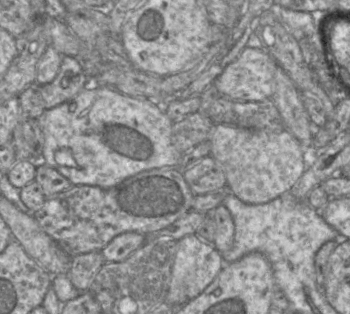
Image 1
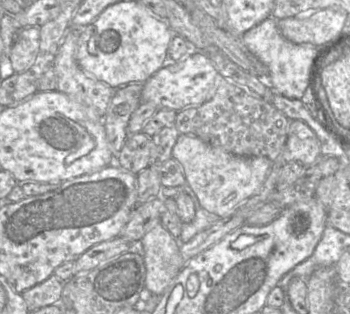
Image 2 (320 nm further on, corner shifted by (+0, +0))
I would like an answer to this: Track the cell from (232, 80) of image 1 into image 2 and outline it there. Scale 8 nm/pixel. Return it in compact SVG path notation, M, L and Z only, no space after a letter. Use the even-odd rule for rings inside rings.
M203 52L188 55L179 61L169 61L143 83L142 102L152 102L158 109L181 111L186 107L196 107L209 101L215 94L221 76L209 57Z

